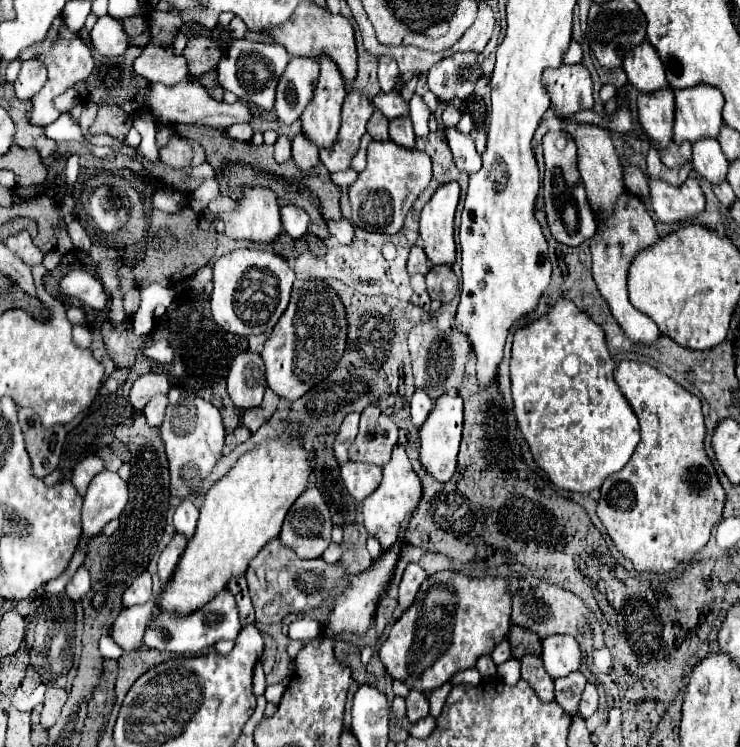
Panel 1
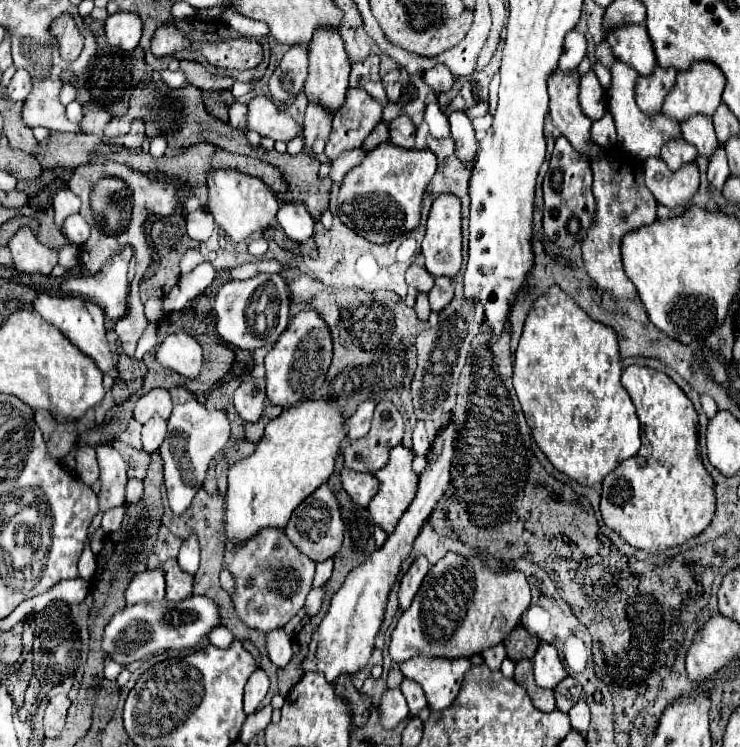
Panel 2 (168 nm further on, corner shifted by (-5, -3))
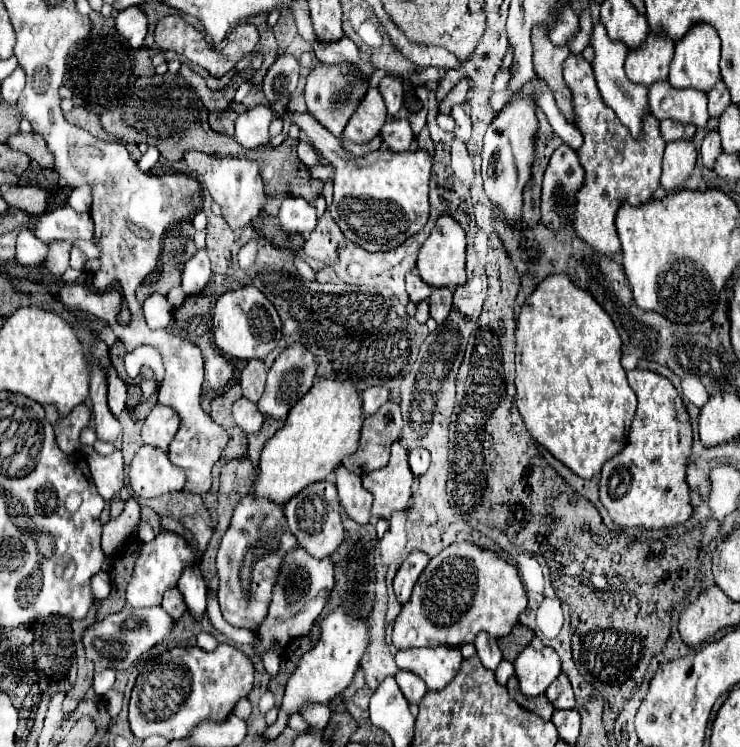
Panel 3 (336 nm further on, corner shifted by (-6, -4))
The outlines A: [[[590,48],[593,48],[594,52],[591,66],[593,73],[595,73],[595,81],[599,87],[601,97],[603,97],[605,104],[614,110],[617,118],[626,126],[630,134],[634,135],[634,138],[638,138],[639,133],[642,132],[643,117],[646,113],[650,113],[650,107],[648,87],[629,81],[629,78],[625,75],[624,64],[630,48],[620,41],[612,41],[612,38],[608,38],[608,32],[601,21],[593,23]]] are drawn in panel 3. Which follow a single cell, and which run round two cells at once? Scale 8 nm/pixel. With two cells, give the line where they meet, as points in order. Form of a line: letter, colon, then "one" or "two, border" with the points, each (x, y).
A: one

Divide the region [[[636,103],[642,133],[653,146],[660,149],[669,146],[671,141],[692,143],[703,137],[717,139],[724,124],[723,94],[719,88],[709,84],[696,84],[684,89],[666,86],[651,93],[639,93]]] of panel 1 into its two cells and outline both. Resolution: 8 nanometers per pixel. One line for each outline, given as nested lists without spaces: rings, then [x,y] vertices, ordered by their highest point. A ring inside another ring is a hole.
[[[696,84],[674,89],[674,101],[673,141],[692,143],[703,137],[717,139],[724,124],[724,97],[719,88]]]
[[[666,86],[651,93],[637,96],[637,117],[647,140],[660,149],[673,141],[674,89]]]

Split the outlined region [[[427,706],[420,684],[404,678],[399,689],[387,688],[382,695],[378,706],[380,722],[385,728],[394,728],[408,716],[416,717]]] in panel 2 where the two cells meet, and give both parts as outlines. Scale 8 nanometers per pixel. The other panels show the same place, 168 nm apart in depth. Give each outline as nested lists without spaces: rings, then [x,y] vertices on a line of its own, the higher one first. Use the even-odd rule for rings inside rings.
[[[404,678],[399,688],[404,694],[404,698],[406,698],[409,716],[416,717],[422,709],[428,706],[423,689],[416,681]]]
[[[387,688],[381,697],[379,718],[385,728],[394,728],[409,716],[409,707],[400,688]]]

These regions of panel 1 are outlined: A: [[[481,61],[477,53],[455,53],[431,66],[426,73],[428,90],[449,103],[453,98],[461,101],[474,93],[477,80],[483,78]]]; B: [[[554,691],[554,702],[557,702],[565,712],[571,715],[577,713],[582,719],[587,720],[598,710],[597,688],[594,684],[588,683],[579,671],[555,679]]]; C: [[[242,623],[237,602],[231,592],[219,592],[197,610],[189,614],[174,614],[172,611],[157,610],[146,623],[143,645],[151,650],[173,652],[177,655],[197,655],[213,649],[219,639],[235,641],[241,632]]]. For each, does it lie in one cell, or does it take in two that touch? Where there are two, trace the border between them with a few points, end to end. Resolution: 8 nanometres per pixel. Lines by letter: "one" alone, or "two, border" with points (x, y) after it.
A: one
B: two, border (587, 682), (582, 689), (580, 700), (577, 703), (577, 712)
C: one

